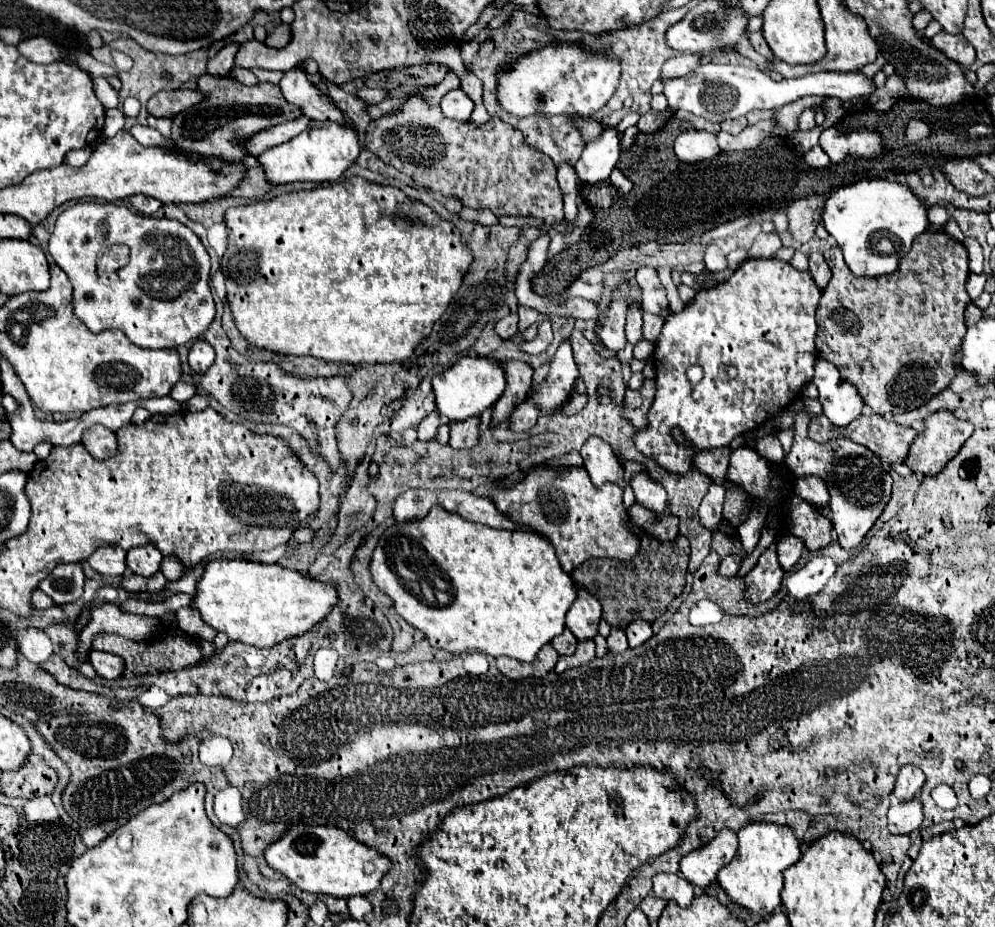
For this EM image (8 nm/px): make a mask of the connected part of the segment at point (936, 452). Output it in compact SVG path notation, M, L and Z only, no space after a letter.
M937 411L925 419L925 431L919 433L909 449L905 465L911 471L921 471L923 475L937 475L963 447L963 443L971 437L973 425L969 421L957 419L951 411Z

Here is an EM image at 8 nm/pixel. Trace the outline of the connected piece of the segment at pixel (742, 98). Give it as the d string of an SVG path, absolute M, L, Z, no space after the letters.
M707 63L703 67L697 67L689 77L677 77L665 81L663 95L669 101L669 107L673 111L683 109L693 115L705 117L707 121L723 123L725 119L735 119L741 115L747 115L753 109L781 109L787 103L793 103L797 99L803 99L811 93L825 93L825 97L837 97L841 101L849 101L853 97L867 99L875 91L873 81L861 73L813 73L805 77L795 79L781 79L773 81L767 73L759 69L749 69L741 65L715 65Z

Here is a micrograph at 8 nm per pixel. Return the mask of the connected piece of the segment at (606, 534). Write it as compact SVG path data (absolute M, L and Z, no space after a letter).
M583 467L535 469L511 489L495 485L491 499L501 515L517 525L525 525L547 537L555 549L561 567L571 573L585 559L611 557L633 559L639 551L639 537L625 527L627 509L623 507L623 489L617 483L593 487Z

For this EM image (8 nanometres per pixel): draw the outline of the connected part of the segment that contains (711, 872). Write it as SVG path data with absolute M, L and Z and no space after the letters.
M723 829L711 843L691 851L681 859L683 877L701 889L715 883L719 869L723 869L737 853L737 835L731 829Z

